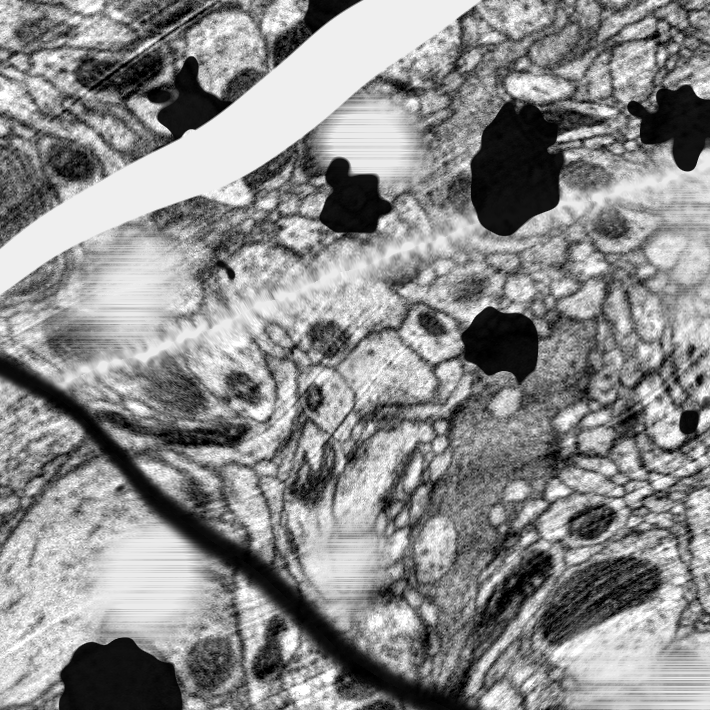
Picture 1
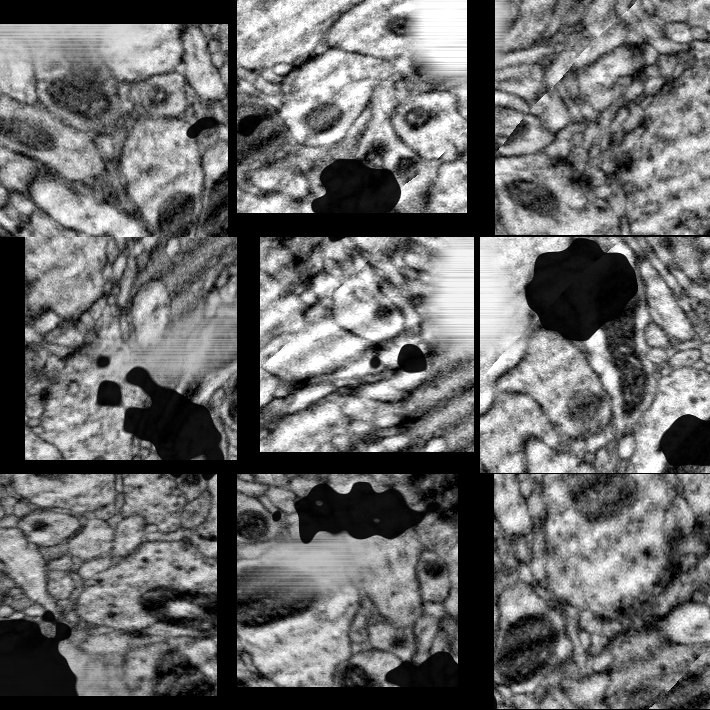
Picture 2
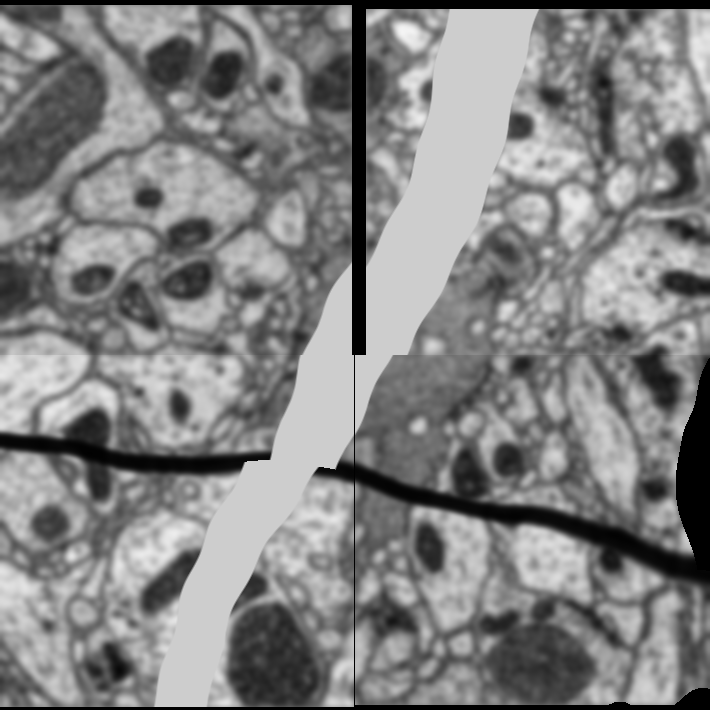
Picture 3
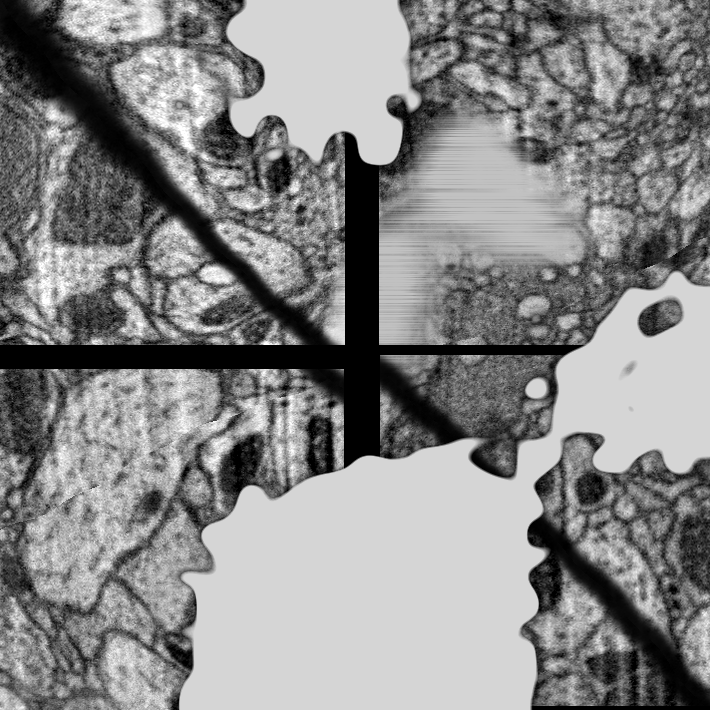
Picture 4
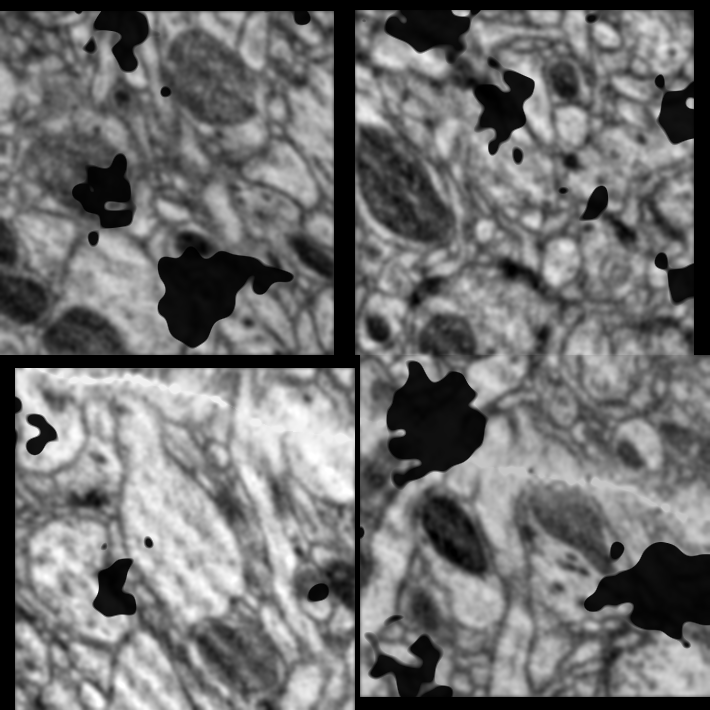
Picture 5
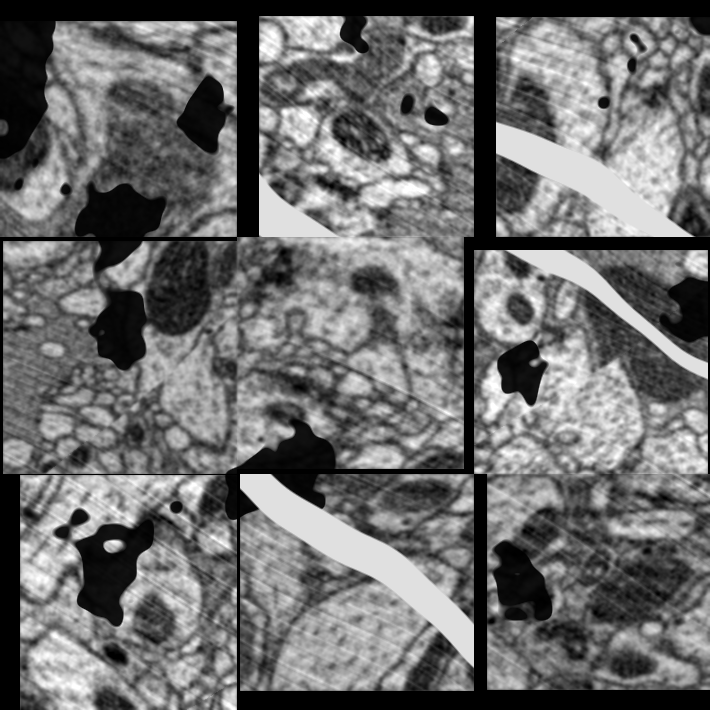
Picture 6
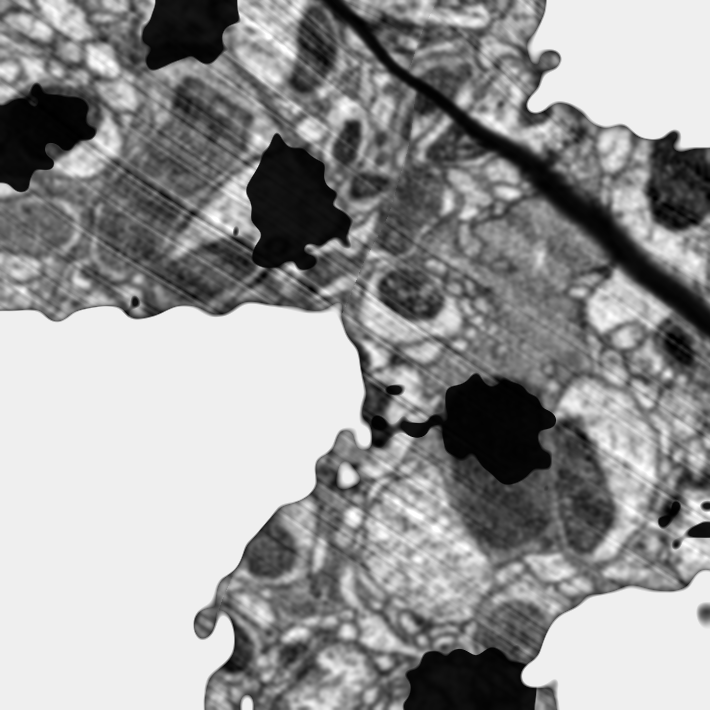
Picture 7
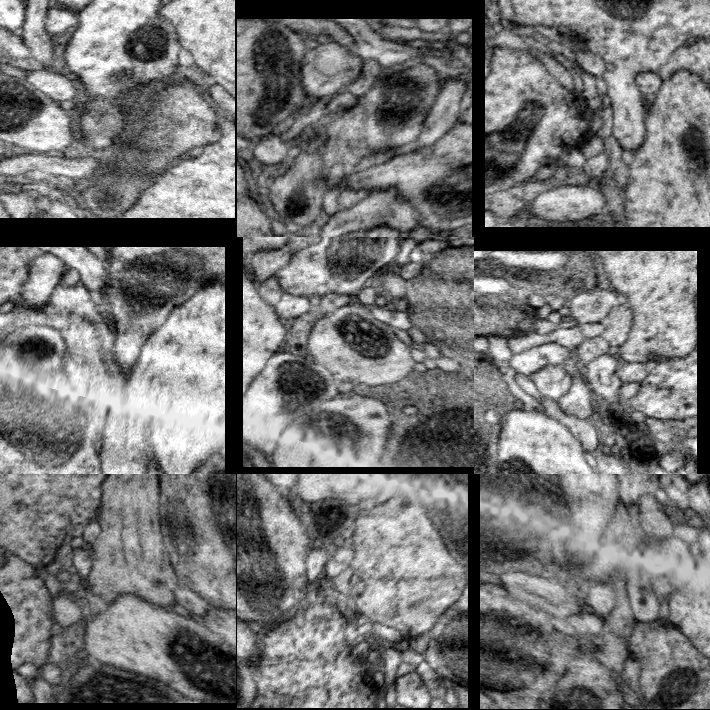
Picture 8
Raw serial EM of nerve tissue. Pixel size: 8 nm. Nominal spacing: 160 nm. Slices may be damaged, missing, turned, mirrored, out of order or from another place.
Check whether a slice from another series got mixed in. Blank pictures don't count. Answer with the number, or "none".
5

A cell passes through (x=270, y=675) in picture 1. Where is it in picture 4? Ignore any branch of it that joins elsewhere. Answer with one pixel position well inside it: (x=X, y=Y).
(x=235, y=459)

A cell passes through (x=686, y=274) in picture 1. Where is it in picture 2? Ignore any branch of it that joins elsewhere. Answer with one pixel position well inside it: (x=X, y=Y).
(x=130, y=532)

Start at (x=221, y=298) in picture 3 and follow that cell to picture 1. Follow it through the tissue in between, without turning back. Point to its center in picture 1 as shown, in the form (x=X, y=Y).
(x=322, y=395)

